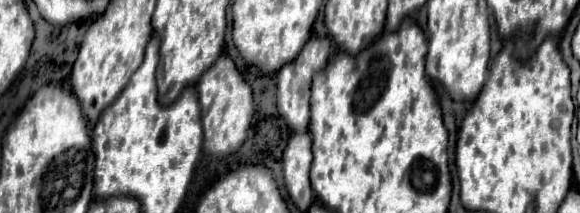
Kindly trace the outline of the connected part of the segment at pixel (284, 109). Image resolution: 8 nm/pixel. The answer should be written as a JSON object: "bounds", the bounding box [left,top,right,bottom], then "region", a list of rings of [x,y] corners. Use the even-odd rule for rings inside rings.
{"bounds":[276,35,332,133],"region":[[[312,35],[308,39],[308,43],[304,45],[302,53],[298,55],[296,61],[284,65],[278,73],[276,73],[276,81],[278,81],[278,113],[282,115],[282,119],[286,121],[286,125],[294,131],[294,133],[304,133],[308,131],[308,121],[310,121],[310,87],[312,87],[312,79],[316,73],[320,73],[326,63],[328,57],[332,53],[332,43],[330,39],[320,39],[316,35]]]}

